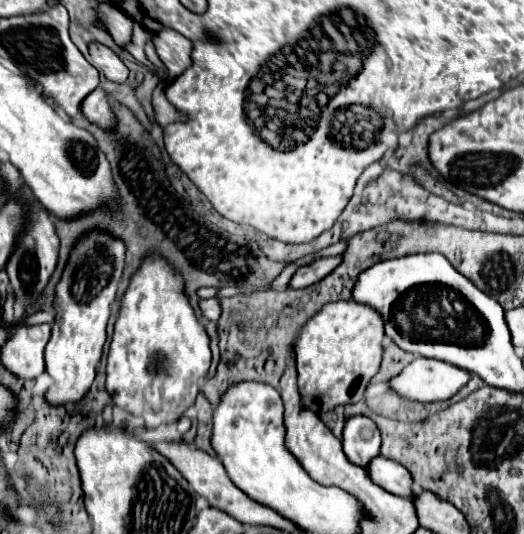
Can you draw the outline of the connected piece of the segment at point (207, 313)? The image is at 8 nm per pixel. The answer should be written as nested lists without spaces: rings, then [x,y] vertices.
[[[208,298],[208,300],[200,300],[200,312],[204,318],[216,322],[220,318],[220,304],[218,298]]]

